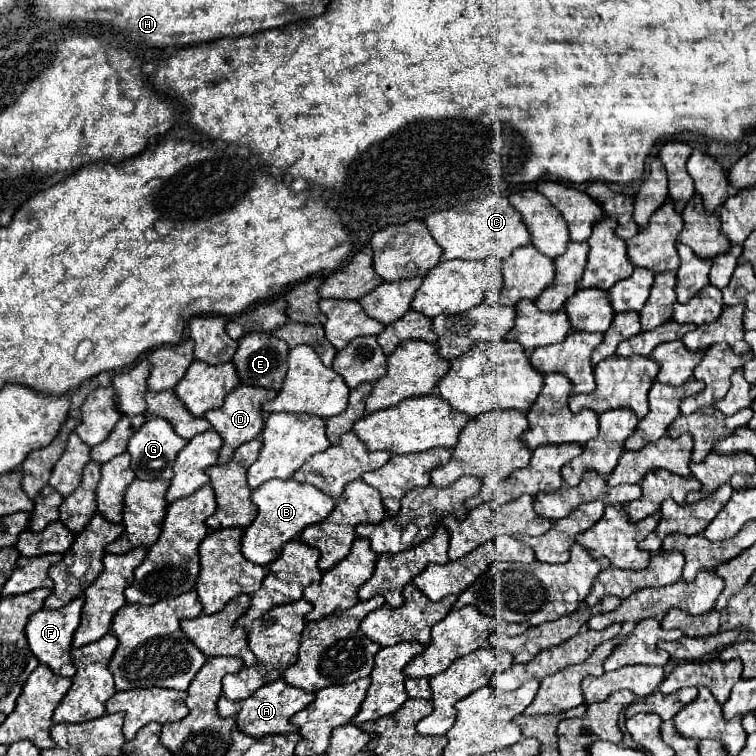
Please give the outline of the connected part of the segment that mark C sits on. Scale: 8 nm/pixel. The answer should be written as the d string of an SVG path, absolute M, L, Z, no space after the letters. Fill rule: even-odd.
M489 195L485 199L477 199L465 205L457 205L453 209L437 211L425 217L425 223L433 235L433 239L443 247L443 261L447 259L487 259L491 255L505 259L517 247L525 247L531 243L531 233L527 231L517 209L511 207L507 197Z

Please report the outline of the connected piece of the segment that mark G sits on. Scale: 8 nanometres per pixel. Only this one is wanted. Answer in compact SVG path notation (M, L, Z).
M147 417L143 427L129 439L131 469L137 479L171 479L177 453L187 439L177 437L173 425L161 417Z

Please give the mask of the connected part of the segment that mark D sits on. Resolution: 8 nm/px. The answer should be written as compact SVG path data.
M241 383L237 389L233 389L227 397L225 397L225 403L223 407L219 409L213 409L209 413L205 413L205 419L213 425L213 429L223 437L223 447L219 451L219 461L221 465L225 465L227 461L231 461L233 453L237 447L241 447L243 443L251 441L251 439L257 439L263 425L265 425L265 419L263 419L263 403L265 401L271 401L273 397L277 395L275 389L265 389L265 387L251 387L251 385L245 385Z

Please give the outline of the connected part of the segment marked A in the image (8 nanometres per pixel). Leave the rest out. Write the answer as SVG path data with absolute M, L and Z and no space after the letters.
M279 677L273 683L267 683L265 687L257 689L249 699L243 701L229 701L227 697L219 697L217 701L217 709L221 717L233 717L237 721L237 727L251 735L251 737L265 737L265 735L275 735L275 733L293 733L297 731L295 725L289 723L289 719L305 709L309 703L315 701L315 693L305 693L303 689L295 689L291 685L285 683L283 677Z

